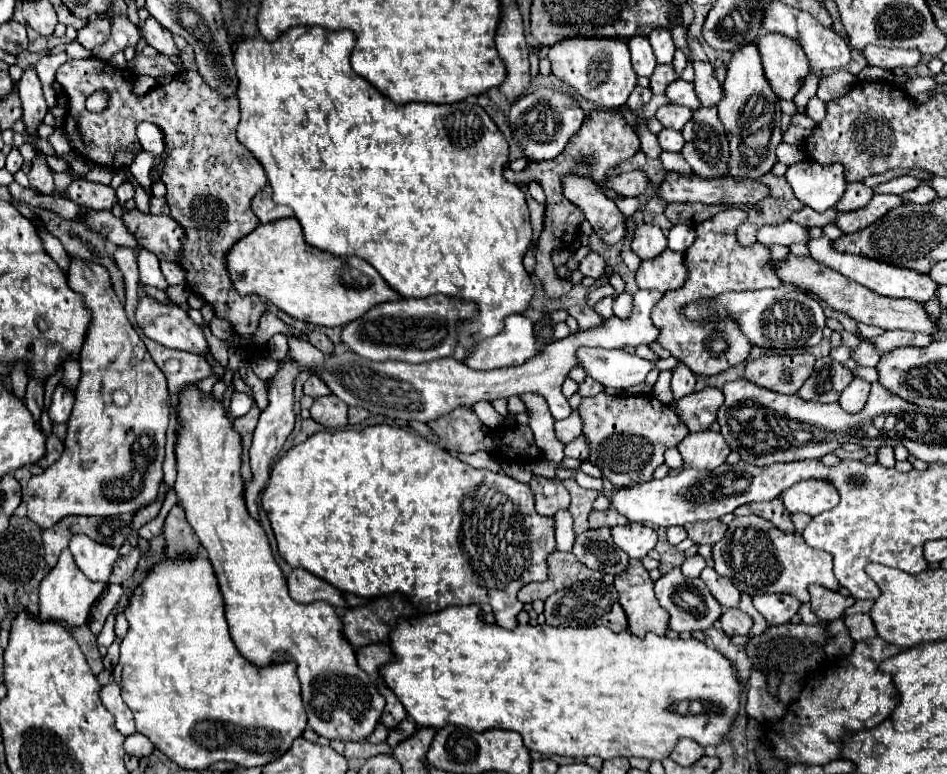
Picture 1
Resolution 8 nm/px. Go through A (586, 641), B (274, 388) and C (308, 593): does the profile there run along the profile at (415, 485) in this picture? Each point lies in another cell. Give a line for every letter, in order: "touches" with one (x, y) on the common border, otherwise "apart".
A: touches (448, 607)
B: touches (265, 484)
C: touches (320, 577)

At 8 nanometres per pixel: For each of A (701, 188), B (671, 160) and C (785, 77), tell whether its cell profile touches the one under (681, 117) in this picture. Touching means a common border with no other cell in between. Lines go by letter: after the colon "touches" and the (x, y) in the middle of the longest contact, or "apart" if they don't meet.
A: apart
B: apart
C: apart

